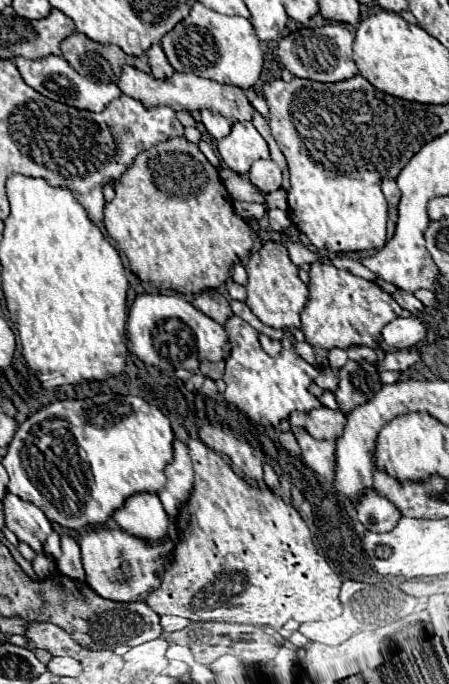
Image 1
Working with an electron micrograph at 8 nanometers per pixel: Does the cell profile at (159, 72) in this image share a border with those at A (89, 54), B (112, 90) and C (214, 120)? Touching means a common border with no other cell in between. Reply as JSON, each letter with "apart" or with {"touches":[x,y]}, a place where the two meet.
{"A":{"touches":[148,62]},"B":"apart","C":"apart"}

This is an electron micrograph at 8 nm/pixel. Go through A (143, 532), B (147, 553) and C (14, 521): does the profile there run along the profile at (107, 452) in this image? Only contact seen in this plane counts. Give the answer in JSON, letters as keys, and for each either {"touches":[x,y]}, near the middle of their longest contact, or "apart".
{"A":{"touches":[130,496]},"B":{"touches":[96,527]},"C":{"touches":[33,503]}}

